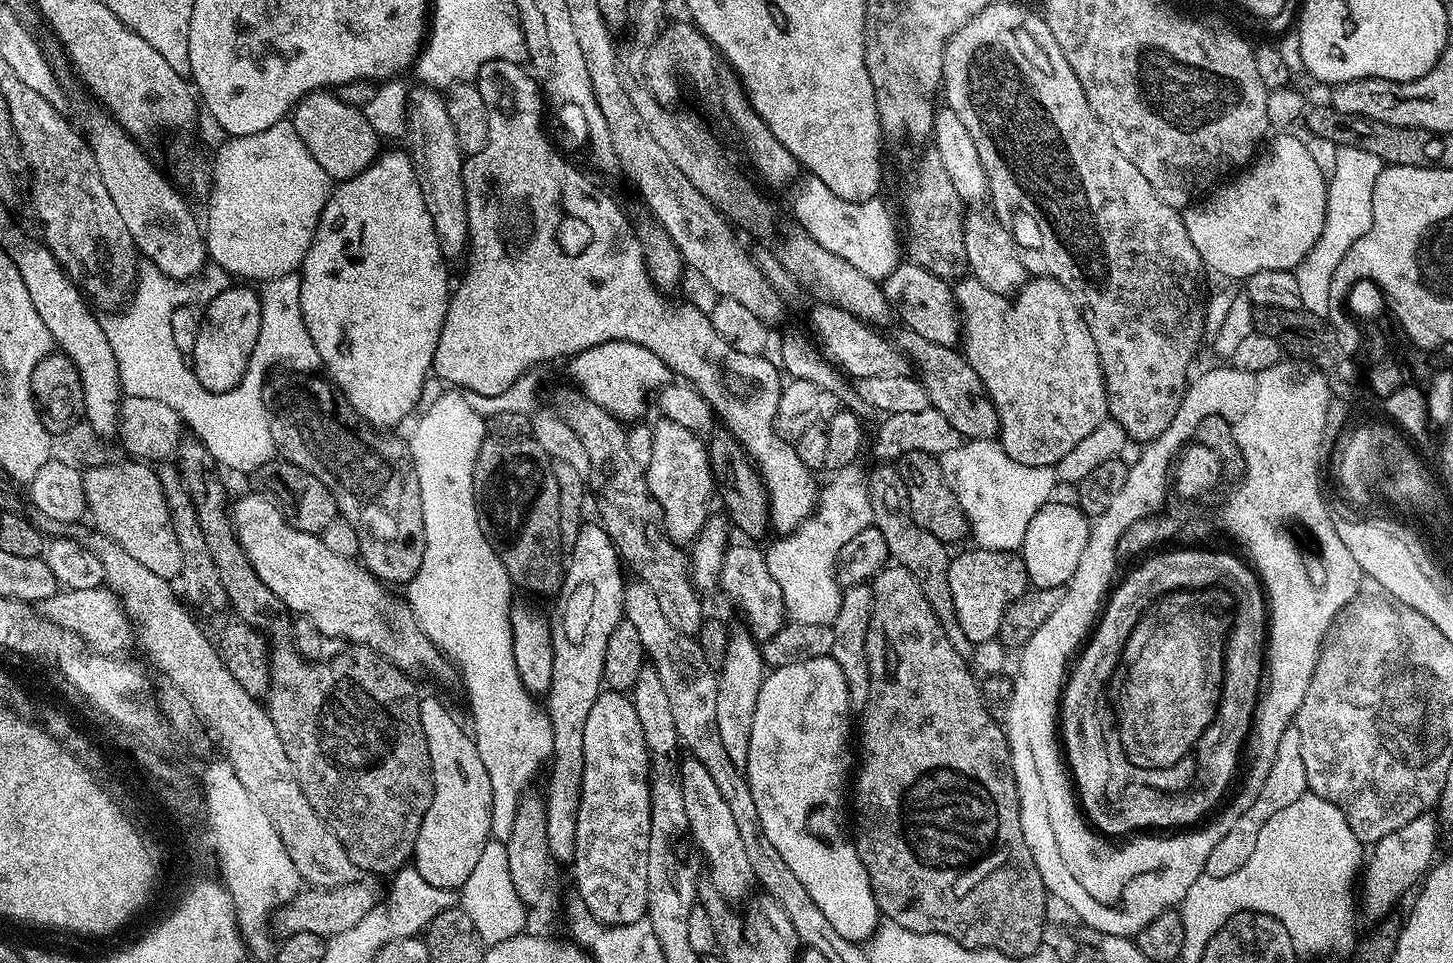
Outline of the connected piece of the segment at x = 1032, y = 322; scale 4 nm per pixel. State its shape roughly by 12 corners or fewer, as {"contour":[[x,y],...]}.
{"contour":[[955,281],[998,442],[1053,467],[1109,419],[1062,282]]}

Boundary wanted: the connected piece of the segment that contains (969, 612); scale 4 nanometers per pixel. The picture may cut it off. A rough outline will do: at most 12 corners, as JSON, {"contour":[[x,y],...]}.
{"contour":[[955,553],[958,626],[974,646],[999,637],[1030,588],[1023,555]]}

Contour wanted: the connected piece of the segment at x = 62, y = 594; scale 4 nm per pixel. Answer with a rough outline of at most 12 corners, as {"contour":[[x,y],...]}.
{"contour":[[57,590],[39,615],[101,656],[124,654],[134,625],[117,596]]}

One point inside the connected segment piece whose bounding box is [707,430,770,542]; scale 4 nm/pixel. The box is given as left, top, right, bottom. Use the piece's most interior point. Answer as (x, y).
(745, 500)

